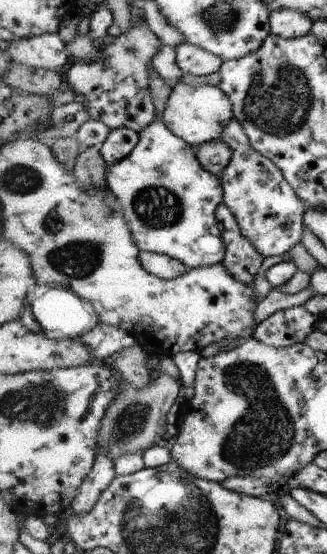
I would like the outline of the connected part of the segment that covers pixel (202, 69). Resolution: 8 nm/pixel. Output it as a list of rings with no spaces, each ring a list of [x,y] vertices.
[[[180,44],[178,48],[178,64],[182,67],[185,74],[196,76],[210,76],[214,72],[220,72],[224,58],[216,56],[214,52],[200,48],[196,44]]]

